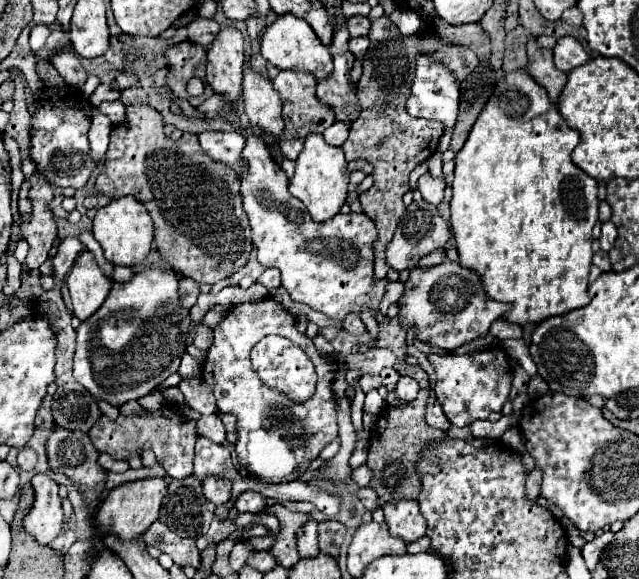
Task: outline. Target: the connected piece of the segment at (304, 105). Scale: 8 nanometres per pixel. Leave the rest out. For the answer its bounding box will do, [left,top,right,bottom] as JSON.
[273,71,335,159]

